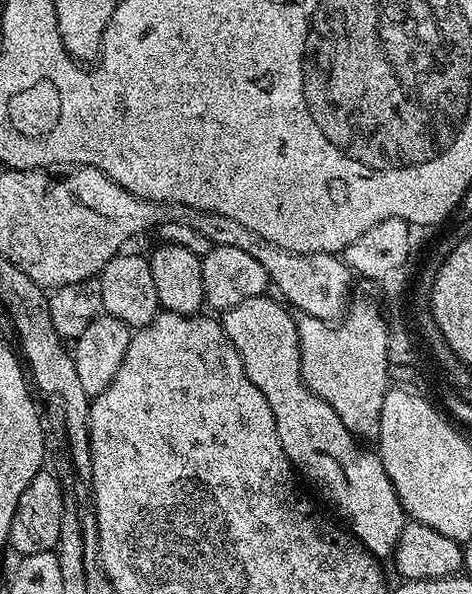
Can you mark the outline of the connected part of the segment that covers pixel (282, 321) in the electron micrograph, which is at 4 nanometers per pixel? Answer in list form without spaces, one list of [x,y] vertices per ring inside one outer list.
[[[266,294],[247,298],[247,302],[239,302],[239,306],[228,309],[222,315],[225,317],[220,317],[219,320],[225,336],[241,355],[241,365],[247,378],[251,378],[263,398],[267,398],[271,414],[275,414],[275,430],[279,434],[279,442],[290,464],[337,507],[338,514],[342,516],[340,519],[347,525],[348,531],[357,537],[357,541],[368,552],[378,558],[392,557],[399,534],[407,522],[403,506],[395,494],[395,486],[391,486],[391,478],[387,478],[387,470],[383,470],[380,455],[376,451],[368,452],[367,449],[360,448],[357,445],[360,444],[358,437],[349,432],[347,426],[343,426],[339,414],[335,414],[335,410],[331,410],[331,406],[327,406],[327,402],[323,402],[323,398],[314,394],[301,379],[301,339],[297,333],[297,320],[280,299],[272,300],[271,297],[272,295]]]

